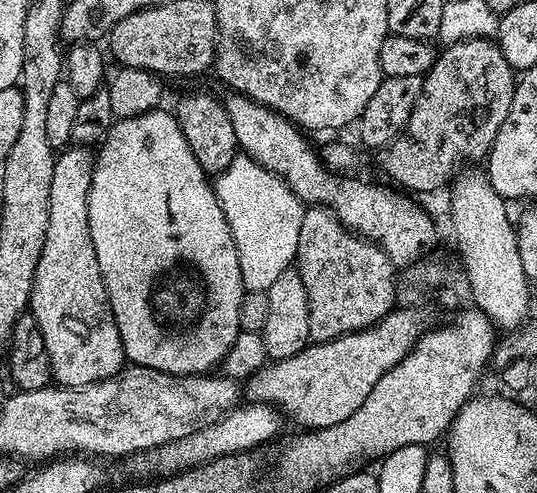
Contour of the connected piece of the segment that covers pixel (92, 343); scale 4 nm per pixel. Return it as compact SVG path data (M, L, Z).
M73 144L57 157L60 158L50 165L54 171L54 180L50 182L50 223L46 223L46 243L42 243L38 271L34 271L30 311L42 331L44 354L48 356L52 368L52 381L57 386L86 387L86 383L98 383L107 377L115 377L125 368L126 358L122 337L118 335L118 323L114 319L102 271L98 267L98 255L94 255L94 239L90 239L88 196L96 170L96 153L91 148Z

